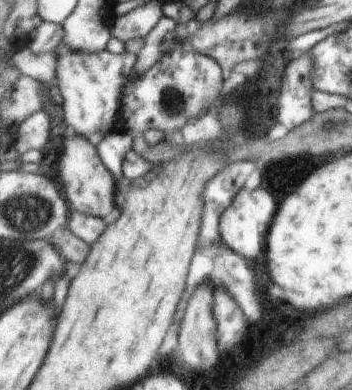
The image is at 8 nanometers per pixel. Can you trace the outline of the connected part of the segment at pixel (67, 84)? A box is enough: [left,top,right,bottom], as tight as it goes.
[55,41,138,143]

